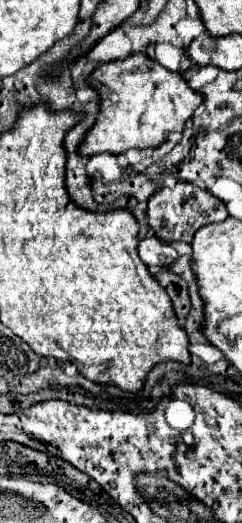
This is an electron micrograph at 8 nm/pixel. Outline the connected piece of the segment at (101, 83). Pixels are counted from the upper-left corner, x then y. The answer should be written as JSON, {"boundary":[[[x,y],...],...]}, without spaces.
{"boundary":[[[143,52],[129,54],[121,60],[111,60],[95,68],[95,72],[89,76],[89,84],[99,90],[101,96],[101,110],[95,126],[89,130],[81,144],[83,156],[95,156],[95,154],[123,154],[129,148],[157,148],[167,140],[169,132],[183,132],[187,120],[191,120],[195,108],[203,102],[203,96],[189,88],[189,84],[183,80],[181,72],[171,72],[165,66],[161,66],[157,60],[147,58]]]}

